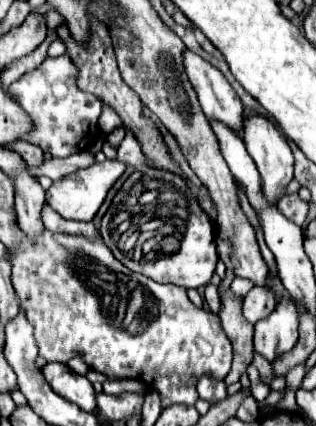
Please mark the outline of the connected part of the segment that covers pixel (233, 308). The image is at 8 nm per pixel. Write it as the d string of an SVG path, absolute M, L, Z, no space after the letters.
M230 288L222 292L222 306L220 306L220 320L226 336L232 342L234 348L234 360L232 360L232 370L224 378L226 384L234 384L240 380L240 376L246 372L248 364L252 362L252 336L254 328L244 320L242 316L242 298L236 296Z

